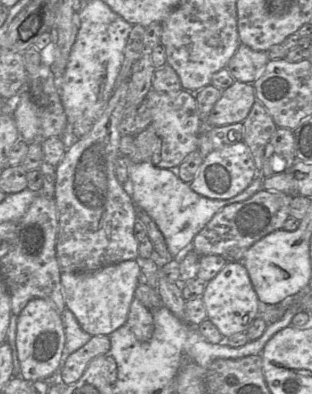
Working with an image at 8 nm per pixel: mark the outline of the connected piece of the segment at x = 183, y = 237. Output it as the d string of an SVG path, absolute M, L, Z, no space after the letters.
M127 158L127 171L129 175L129 193L135 205L143 209L156 223L164 236L170 255L174 258L184 247L191 245L194 237L225 206L242 202L256 192L263 189L263 177L257 171L257 177L241 193L226 199L217 200L202 196L190 187L189 183L182 181L178 174L178 167L162 169L151 161L134 163Z

